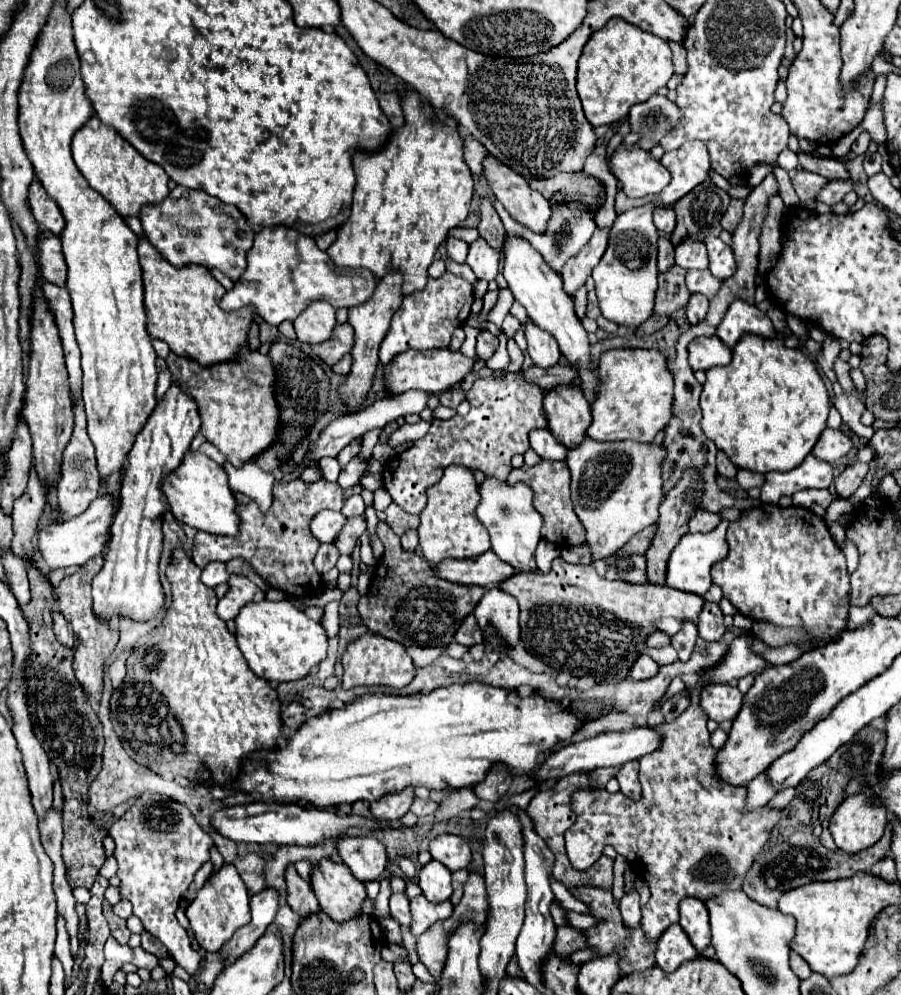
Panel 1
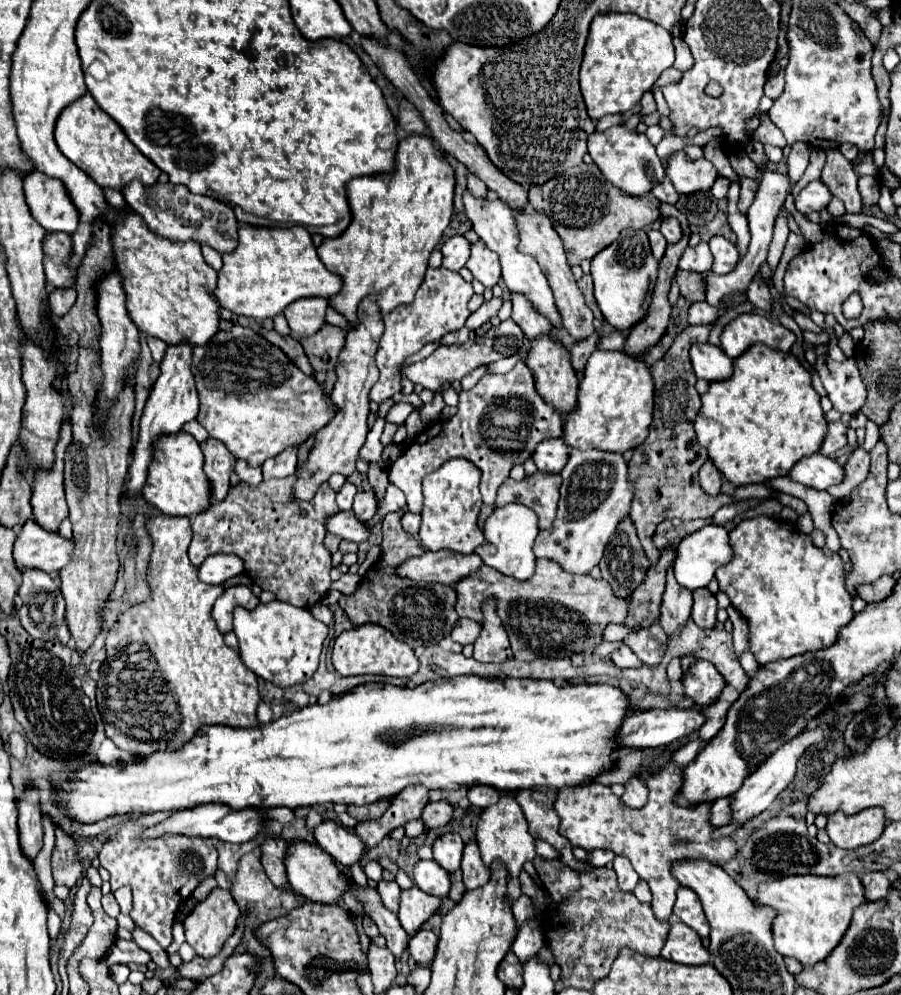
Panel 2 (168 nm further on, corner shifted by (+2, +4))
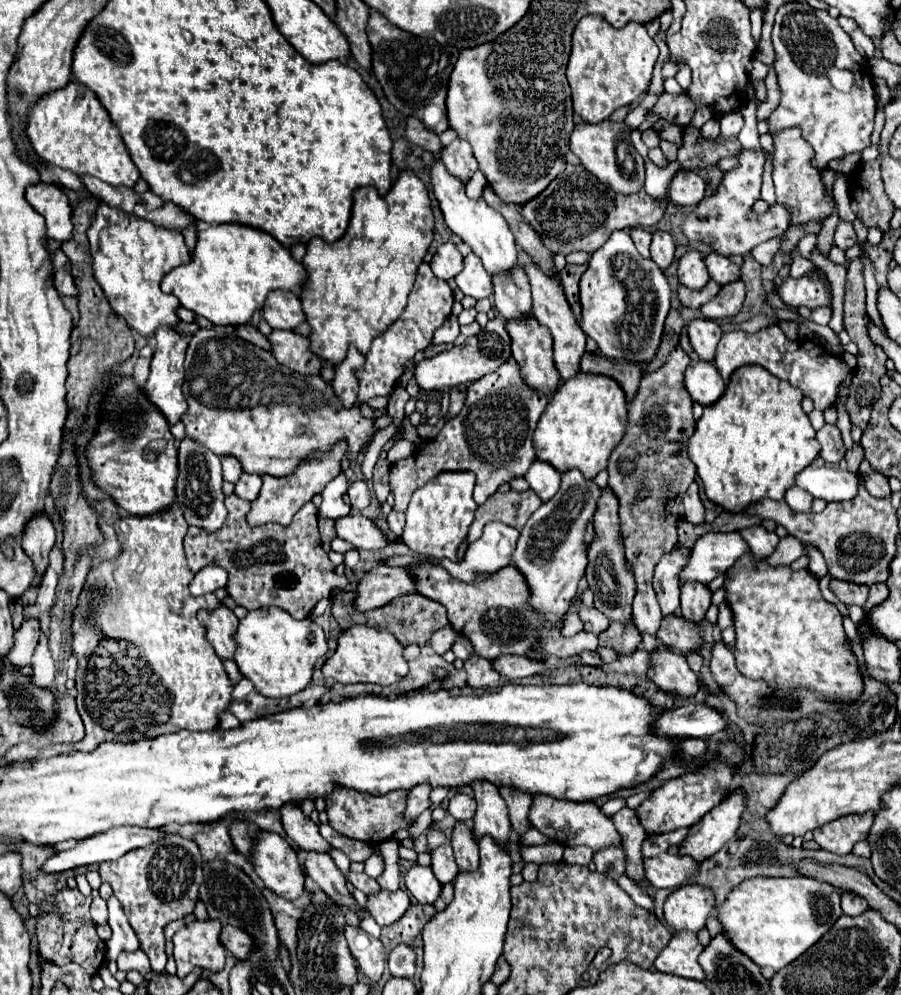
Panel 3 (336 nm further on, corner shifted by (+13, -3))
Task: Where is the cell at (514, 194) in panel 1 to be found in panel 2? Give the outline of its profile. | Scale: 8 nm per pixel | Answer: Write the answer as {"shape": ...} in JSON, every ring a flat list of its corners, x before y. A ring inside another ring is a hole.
{"shape":[[520,211,516,213,516,221,518,221,518,231,520,231,520,251,522,253,528,253,532,255,540,269,544,271,546,279,548,279,548,285,554,293,554,303,556,303,556,309,562,317,562,327,576,339,576,341,584,341,588,339,592,333,595,332,595,327,592,325,592,311,590,307,586,305,584,301,584,295,582,291,578,289,576,285,576,279,572,277,570,273,570,265,566,261,566,253,564,253,564,247,560,243,560,237,558,233,552,229,552,221,548,217,544,217,542,213,538,211]]}

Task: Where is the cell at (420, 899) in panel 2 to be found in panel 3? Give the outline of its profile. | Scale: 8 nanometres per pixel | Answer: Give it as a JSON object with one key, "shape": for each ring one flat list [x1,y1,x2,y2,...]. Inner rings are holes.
{"shape":[[381,890,377,896,369,896,367,900,367,912,375,918,379,926,395,924,405,916,409,906,411,906,411,900,403,890,397,890,397,892]]}

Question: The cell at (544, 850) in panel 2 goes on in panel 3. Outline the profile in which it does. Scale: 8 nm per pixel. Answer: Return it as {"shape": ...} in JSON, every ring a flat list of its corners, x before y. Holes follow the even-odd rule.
{"shape":[[579,846,579,848,565,848,563,854,563,864,577,864,577,866,589,866,593,862,593,850]]}

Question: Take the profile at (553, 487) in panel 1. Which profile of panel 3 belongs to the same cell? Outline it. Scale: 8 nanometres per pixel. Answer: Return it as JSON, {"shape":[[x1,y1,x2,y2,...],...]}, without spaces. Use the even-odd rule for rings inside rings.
{"shape":[[525,490,525,492,495,492,493,496,487,498,487,502,483,506,477,508,475,512,475,520,471,524,467,542,473,542,481,536,483,526,491,520,499,520,505,522,517,530,523,530,523,526,527,524,529,516,541,506,541,498,533,492,533,490]]}

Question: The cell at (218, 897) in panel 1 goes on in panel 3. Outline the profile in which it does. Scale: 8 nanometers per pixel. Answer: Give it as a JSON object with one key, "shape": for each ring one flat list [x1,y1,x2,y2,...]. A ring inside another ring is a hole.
{"shape":[[195,920,173,936,173,956,177,962,177,976,185,978,195,966,219,972,225,966,227,950,219,940,219,920]]}

